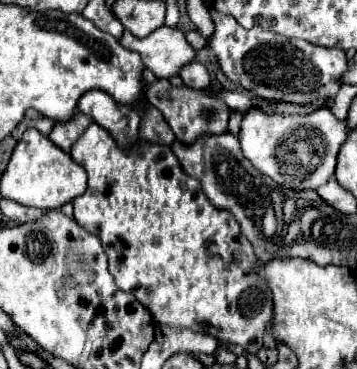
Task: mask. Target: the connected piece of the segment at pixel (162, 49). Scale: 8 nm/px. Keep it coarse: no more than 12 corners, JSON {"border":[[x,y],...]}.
{"border":[[178,28],[120,44],[140,54],[156,78],[180,76],[196,50]]}

